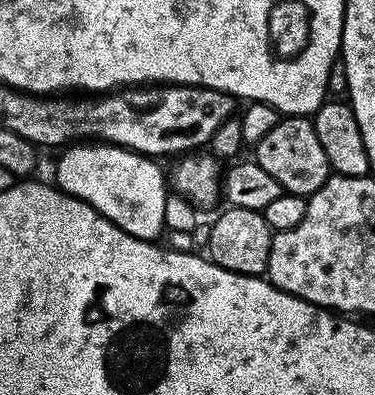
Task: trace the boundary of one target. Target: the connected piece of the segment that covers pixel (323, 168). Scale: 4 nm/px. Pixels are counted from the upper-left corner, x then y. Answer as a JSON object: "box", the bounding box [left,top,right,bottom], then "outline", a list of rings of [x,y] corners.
{"box":[253,115,332,197],"outline":[[[301,115],[280,118],[279,123],[273,125],[273,129],[269,129],[269,133],[265,133],[259,143],[254,144],[253,151],[254,162],[259,163],[261,169],[269,173],[269,177],[274,177],[289,195],[310,197],[317,189],[321,189],[321,185],[325,185],[328,175],[332,174],[329,157],[325,157],[325,149],[321,149],[321,141],[317,141],[314,122]]]}

